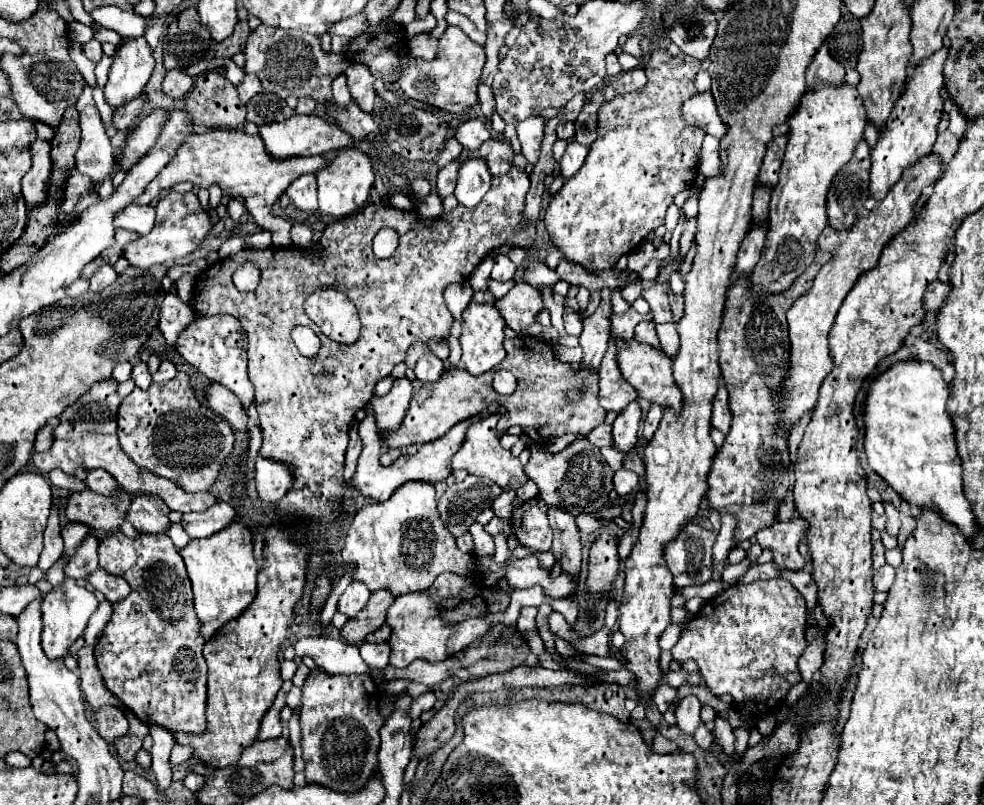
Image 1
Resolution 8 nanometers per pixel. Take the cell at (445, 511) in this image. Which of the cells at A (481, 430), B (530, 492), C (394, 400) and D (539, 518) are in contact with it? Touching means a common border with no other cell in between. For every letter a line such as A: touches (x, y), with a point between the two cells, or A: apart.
A: touches (488, 479)
B: apart
C: apart
D: apart

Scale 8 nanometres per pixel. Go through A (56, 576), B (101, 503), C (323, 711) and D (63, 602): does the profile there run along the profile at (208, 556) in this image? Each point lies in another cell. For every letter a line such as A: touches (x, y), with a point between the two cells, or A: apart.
A: apart
B: apart
C: apart
D: apart

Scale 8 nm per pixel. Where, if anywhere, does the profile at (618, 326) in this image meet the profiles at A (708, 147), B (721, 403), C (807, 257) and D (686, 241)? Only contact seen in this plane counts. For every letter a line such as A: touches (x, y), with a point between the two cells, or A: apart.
A: apart
B: apart
C: apart
D: apart

